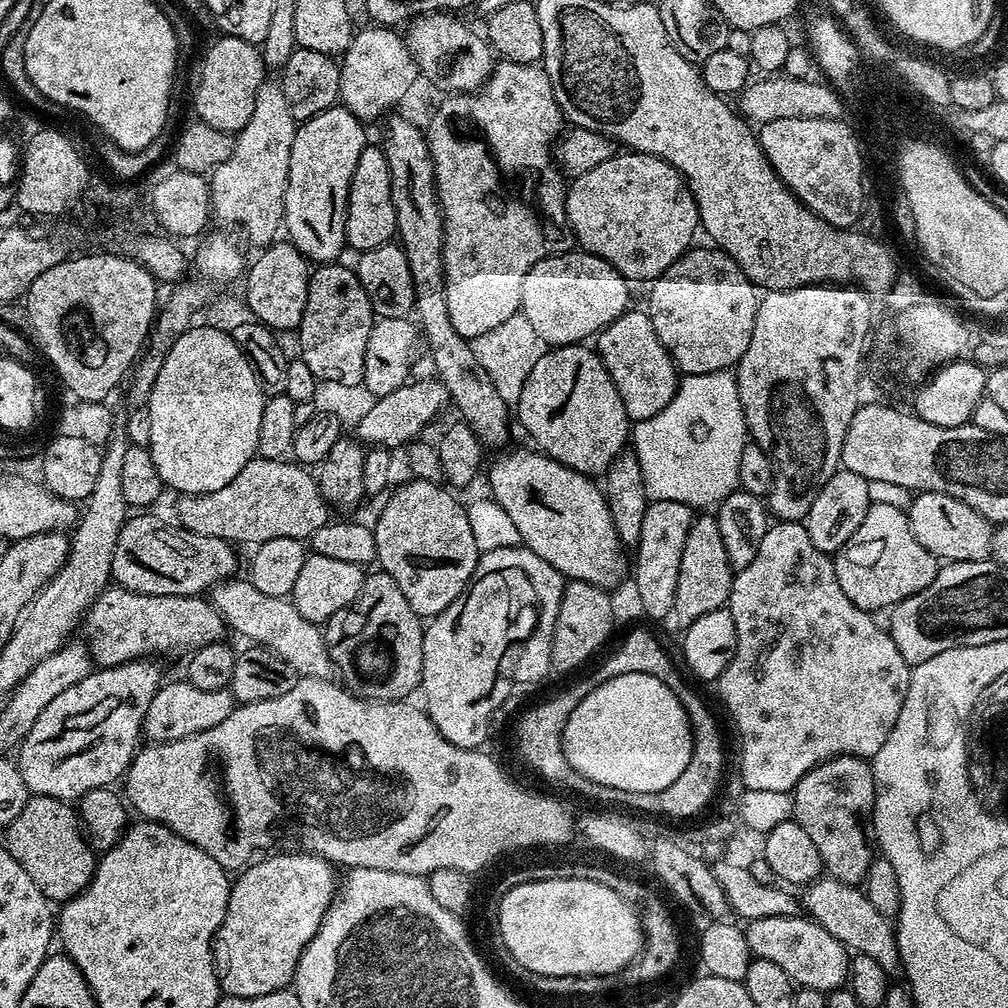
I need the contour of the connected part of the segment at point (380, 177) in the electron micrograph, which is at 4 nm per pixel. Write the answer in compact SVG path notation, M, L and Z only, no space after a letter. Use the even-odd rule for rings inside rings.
M365 146L358 157L358 166L354 166L354 178L350 178L344 239L347 247L359 254L389 243L396 235L396 216L386 154L383 147Z

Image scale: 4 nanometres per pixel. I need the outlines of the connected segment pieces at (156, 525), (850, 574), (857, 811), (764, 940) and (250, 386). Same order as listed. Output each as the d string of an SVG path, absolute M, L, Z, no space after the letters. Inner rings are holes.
M148 514L129 515L118 534L118 542L114 546L112 580L119 587L138 594L199 596L237 575L237 549L229 541L206 538L176 526L167 528L158 517L144 515Z
M873 502L866 510L866 518L862 518L862 526L850 534L850 538L835 553L834 563L838 574L838 586L846 593L846 598L854 606L873 614L879 608L891 610L898 602L910 598L910 594L918 594L918 590L926 590L930 582L934 582L938 561L926 546L914 538L914 530L910 530L907 511L896 504L880 504Z
M835 756L811 768L796 784L792 792L792 816L810 834L814 846L818 846L824 872L831 879L857 886L866 880L874 859L870 821L875 804L872 766L859 756Z
M775 916L774 918L754 919L745 929L747 944L753 957L777 963L797 987L816 989L825 994L841 989L848 979L851 955L844 944L838 942L821 924L806 916Z
M212 328L186 329L174 342L174 346L170 346L170 350L166 354L166 362L162 362L162 370L158 370L158 378L154 381L154 390L150 390L150 398L146 405L150 414L150 442L146 447L154 458L154 466L158 466L161 481L167 487L169 484L176 494L185 496L197 496L214 490L222 490L222 486L226 486L226 482L234 482L238 470L242 470L242 466L246 466L246 462L250 462L257 455L258 429L262 426L262 410L265 399L266 392L261 385L260 377L256 375L252 369L252 363L244 357L242 350L233 342L229 333Z

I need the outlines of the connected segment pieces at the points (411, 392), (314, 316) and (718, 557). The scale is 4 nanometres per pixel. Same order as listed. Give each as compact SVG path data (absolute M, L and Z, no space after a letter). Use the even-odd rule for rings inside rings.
M440 379L416 380L403 384L394 394L386 394L374 402L362 420L354 426L354 436L361 445L379 446L389 450L403 449L421 435L420 432L449 403L447 389Z
M324 262L308 277L306 306L298 329L299 359L314 370L317 381L338 382L347 386L363 384L366 341L374 323L374 313L362 282L355 271L341 262Z
M697 515L690 526L690 534L686 534L686 546L682 550L678 590L674 590L672 607L675 619L680 619L681 625L687 626L702 618L702 614L710 614L710 610L725 607L732 589L733 575L734 569L730 558L726 558L726 546L722 543L715 515Z

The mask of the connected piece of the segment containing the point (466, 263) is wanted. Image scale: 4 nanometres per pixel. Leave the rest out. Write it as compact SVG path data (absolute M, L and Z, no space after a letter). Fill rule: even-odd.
M505 59L493 67L481 88L449 95L435 109L426 137L444 224L445 300L454 330L467 341L519 313L522 278L539 260L573 247L564 209L566 176L554 159L553 149L548 149L557 143L565 124L543 67Z

